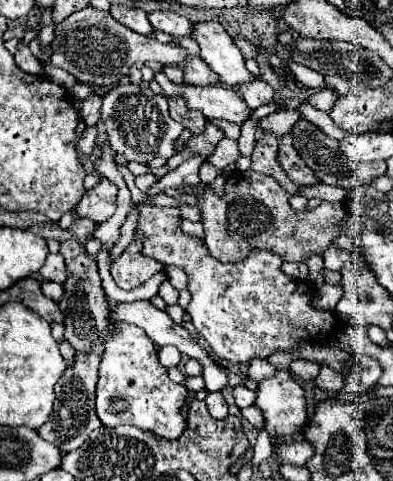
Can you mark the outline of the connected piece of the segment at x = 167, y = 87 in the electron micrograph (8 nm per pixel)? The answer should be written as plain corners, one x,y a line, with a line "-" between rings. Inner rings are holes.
155,73
153,77
167,99
171,97
183,97
185,105
189,109
201,111
207,119
225,119
231,123
241,125
243,121
249,119
249,109
245,101
235,93
231,87
223,85
209,85
209,87
193,87
185,83
173,83
167,79
165,73

